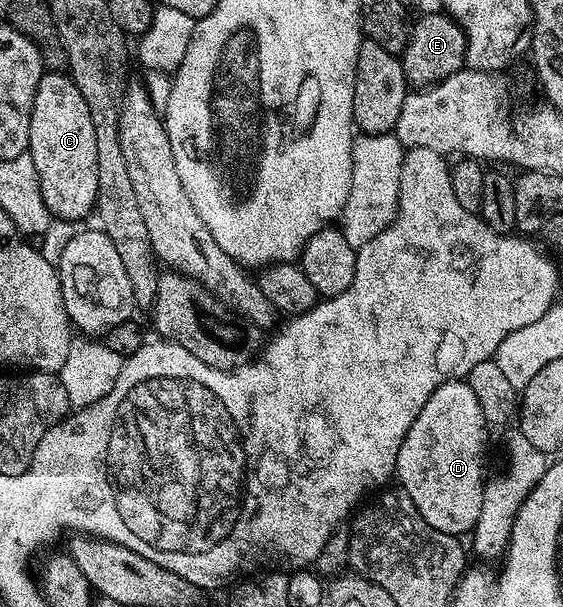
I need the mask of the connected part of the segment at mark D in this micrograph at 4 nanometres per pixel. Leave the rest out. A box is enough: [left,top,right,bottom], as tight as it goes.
[395,380,490,536]

